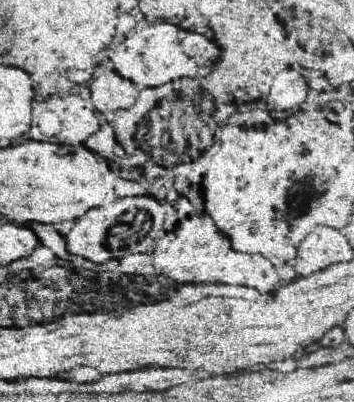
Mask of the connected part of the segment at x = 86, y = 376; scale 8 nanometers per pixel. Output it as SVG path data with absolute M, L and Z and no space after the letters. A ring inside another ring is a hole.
M77 367L73 371L73 381L79 381L79 383L91 383L91 381L97 381L99 379L99 373L91 367Z

